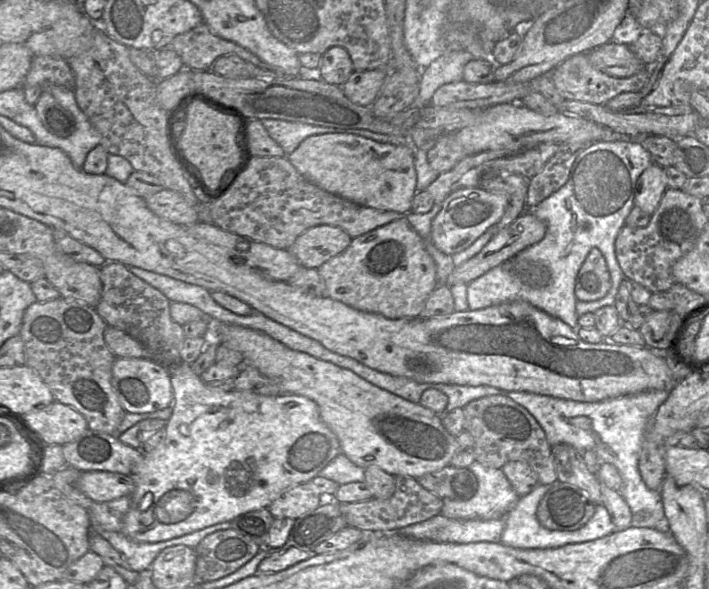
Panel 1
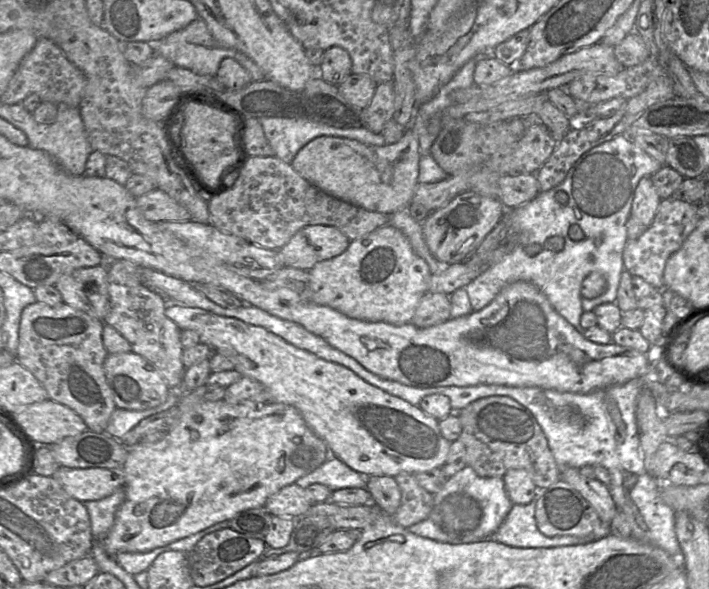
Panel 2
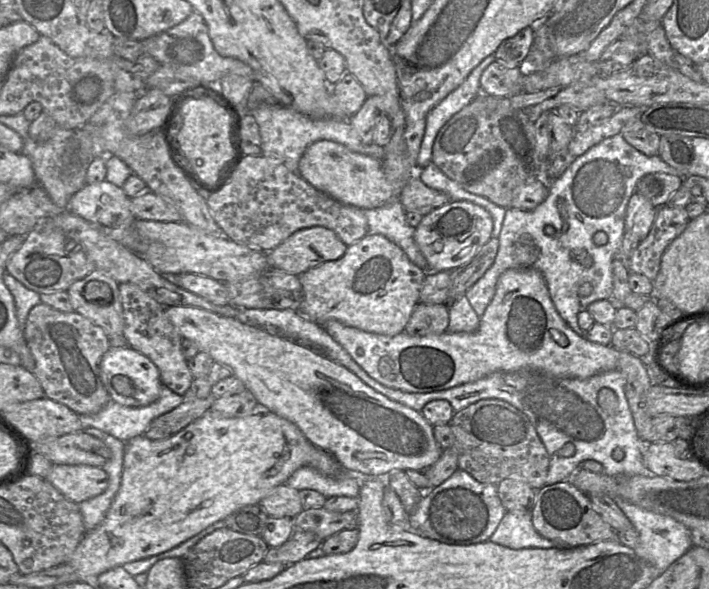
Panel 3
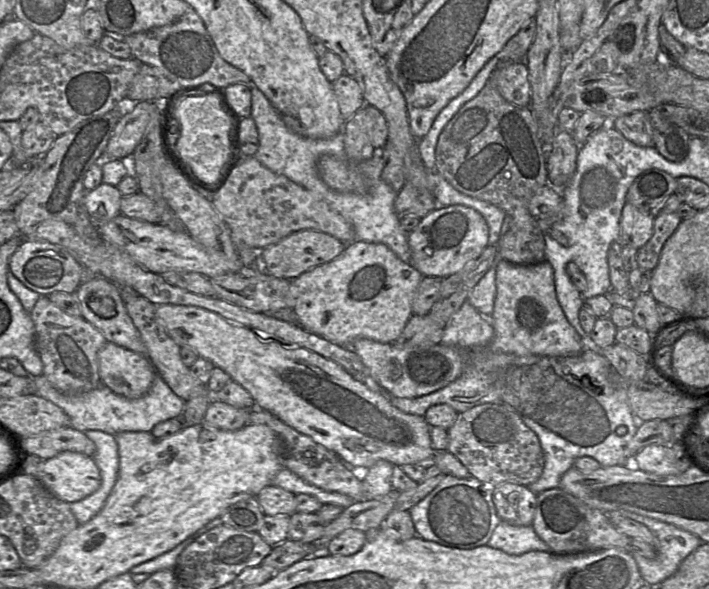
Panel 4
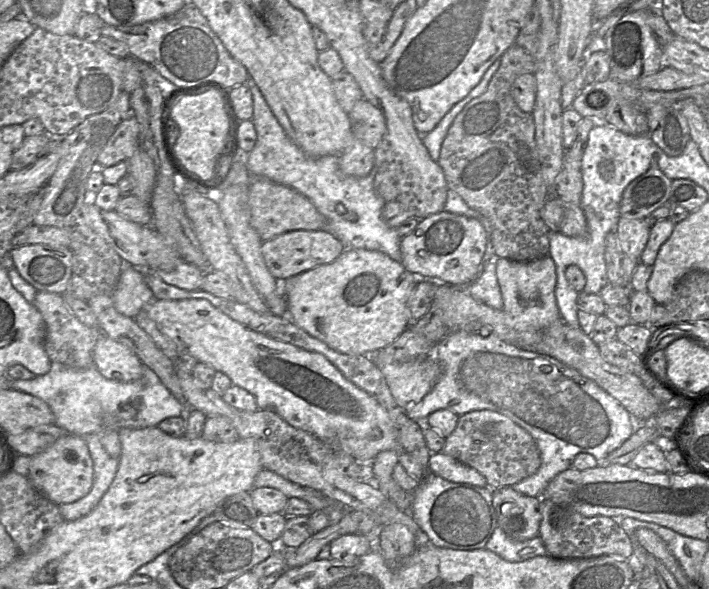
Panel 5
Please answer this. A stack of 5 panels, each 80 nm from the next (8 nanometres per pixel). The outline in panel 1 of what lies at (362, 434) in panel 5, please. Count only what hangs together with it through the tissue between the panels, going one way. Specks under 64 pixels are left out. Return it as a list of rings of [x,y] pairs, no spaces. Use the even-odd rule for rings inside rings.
[[[171,302],[169,314],[180,326],[192,321],[204,322],[210,340],[240,352],[244,364],[255,367],[276,383],[281,394],[300,395],[314,401],[321,420],[336,435],[341,453],[357,466],[363,469],[377,466],[392,476],[417,479],[450,465],[457,447],[456,437],[444,428],[441,415],[419,403],[387,392],[350,370],[294,351],[263,332],[213,319],[190,304]]]

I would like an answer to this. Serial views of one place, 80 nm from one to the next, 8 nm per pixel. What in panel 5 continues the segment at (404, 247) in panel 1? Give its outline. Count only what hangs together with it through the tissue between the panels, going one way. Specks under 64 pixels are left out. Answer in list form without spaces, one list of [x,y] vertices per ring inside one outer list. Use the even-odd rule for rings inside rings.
[[[345,249],[335,261],[315,267],[285,280],[281,284],[281,290],[287,301],[287,317],[310,336],[321,340],[330,348],[342,354],[370,356],[391,345],[411,324],[408,299],[418,280],[420,280],[420,278],[409,272],[401,263],[394,261],[382,252],[365,249]]]

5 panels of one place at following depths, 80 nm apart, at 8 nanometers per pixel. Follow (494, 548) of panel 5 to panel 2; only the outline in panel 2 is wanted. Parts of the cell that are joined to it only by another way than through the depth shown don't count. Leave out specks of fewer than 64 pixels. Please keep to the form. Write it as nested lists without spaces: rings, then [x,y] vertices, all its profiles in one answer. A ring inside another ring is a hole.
[[[536,486],[536,495],[530,503],[513,504],[492,539],[517,548],[549,548],[591,542],[590,537],[581,538],[570,535],[548,537],[539,531],[535,519],[535,508],[541,489],[545,488]]]

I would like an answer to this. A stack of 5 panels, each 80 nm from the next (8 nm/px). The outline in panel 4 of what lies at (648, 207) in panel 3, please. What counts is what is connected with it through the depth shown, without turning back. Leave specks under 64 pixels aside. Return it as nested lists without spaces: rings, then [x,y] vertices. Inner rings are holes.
[[[626,202],[620,220],[619,241],[638,250],[652,237],[654,219],[654,211],[644,211]]]

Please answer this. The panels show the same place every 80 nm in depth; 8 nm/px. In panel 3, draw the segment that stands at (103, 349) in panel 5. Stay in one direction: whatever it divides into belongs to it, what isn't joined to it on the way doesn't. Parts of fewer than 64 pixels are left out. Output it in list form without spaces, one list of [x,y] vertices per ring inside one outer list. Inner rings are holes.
[[[129,346],[109,348],[100,360],[100,377],[110,401],[126,407],[150,405],[159,398],[162,388],[156,366],[146,356]]]

